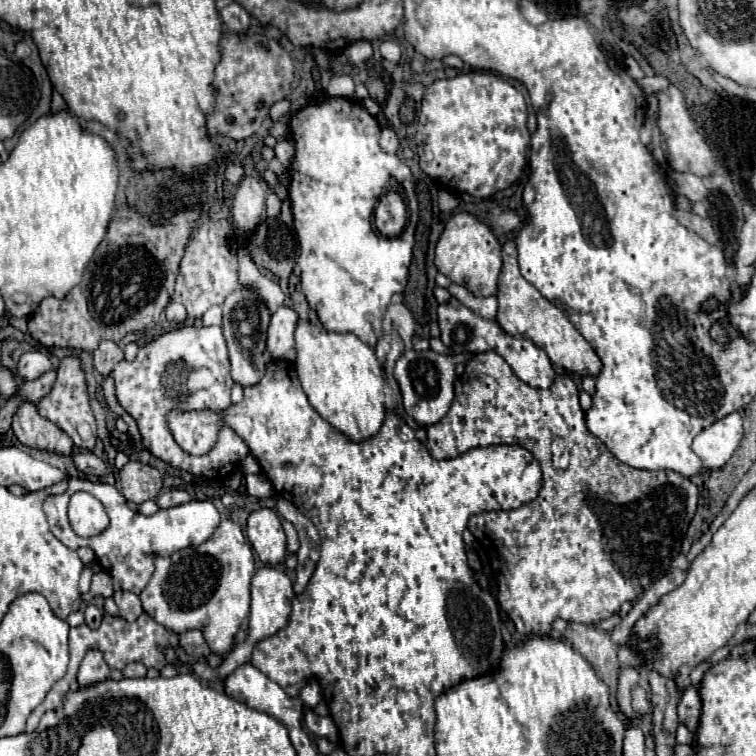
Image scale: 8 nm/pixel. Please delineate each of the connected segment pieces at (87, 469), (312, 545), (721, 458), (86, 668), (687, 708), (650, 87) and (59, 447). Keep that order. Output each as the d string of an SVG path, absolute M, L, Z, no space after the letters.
M78 453L70 457L74 467L86 475L94 475L94 477L102 477L106 473L106 463L102 459L98 459L94 453Z
M280 499L276 501L276 509L280 513L280 517L284 517L286 521L290 521L300 537L300 549L298 549L298 567L296 567L296 583L294 583L294 591L302 593L306 589L306 583L310 581L318 555L320 555L320 537L318 531L314 527L314 523L310 523L308 517L304 517L290 501Z
M730 413L704 429L692 443L692 451L702 459L706 469L724 467L742 439L742 417L740 413Z
M86 653L80 671L78 671L78 685L90 687L94 683L106 681L110 675L110 669L102 657L102 653Z
M698 685L688 687L680 701L678 701L678 717L680 722L683 723L689 731L696 735L698 728L698 715L700 715L700 699L698 699Z
M654 75L654 77L644 77L644 79L640 79L640 81L638 81L638 85L644 89L644 93L646 93L646 95L650 95L650 93L664 91L664 89L670 85L670 81L668 81L666 77Z
M20 403L18 411L12 417L12 429L22 445L52 451L58 455L72 453L72 439L56 423L42 417L36 403Z

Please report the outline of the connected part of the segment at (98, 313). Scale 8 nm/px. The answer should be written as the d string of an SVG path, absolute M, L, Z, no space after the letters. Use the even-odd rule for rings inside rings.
M120 207L108 227L106 237L98 245L96 255L92 265L84 271L84 279L64 297L46 297L32 319L28 319L28 335L36 339L38 343L46 347L70 347L70 349L80 349L92 353L102 339L118 343L126 333L138 333L138 331L148 331L156 325L160 313L166 309L170 303L170 297L174 293L174 279L178 275L178 263L182 261L182 255L186 251L186 243L192 233L194 221L200 217L202 209L194 211L178 211L168 225L154 225L146 219L140 217L134 209L130 207Z

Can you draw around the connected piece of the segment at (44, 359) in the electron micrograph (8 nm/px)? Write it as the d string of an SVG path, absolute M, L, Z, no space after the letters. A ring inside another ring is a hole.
M28 351L18 361L18 375L26 381L38 379L38 375L50 369L52 369L52 361L50 361L50 355L44 351Z

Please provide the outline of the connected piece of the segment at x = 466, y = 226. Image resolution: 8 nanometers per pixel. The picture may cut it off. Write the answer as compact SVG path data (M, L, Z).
M454 213L438 239L434 265L440 273L444 273L452 283L464 285L474 297L490 297L496 293L498 275L502 269L502 253L500 243L492 229L472 217L470 213Z

